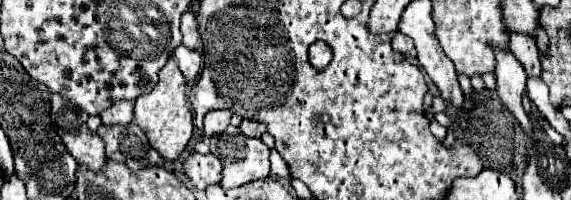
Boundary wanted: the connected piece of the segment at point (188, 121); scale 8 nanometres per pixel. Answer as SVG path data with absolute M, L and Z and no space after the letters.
M170 56L168 64L160 70L160 80L154 86L152 92L136 98L134 102L134 122L142 128L142 132L148 136L150 144L164 156L166 160L176 160L182 150L186 148L188 140L192 138L192 112L186 100L186 80L182 72L178 70L176 60Z

